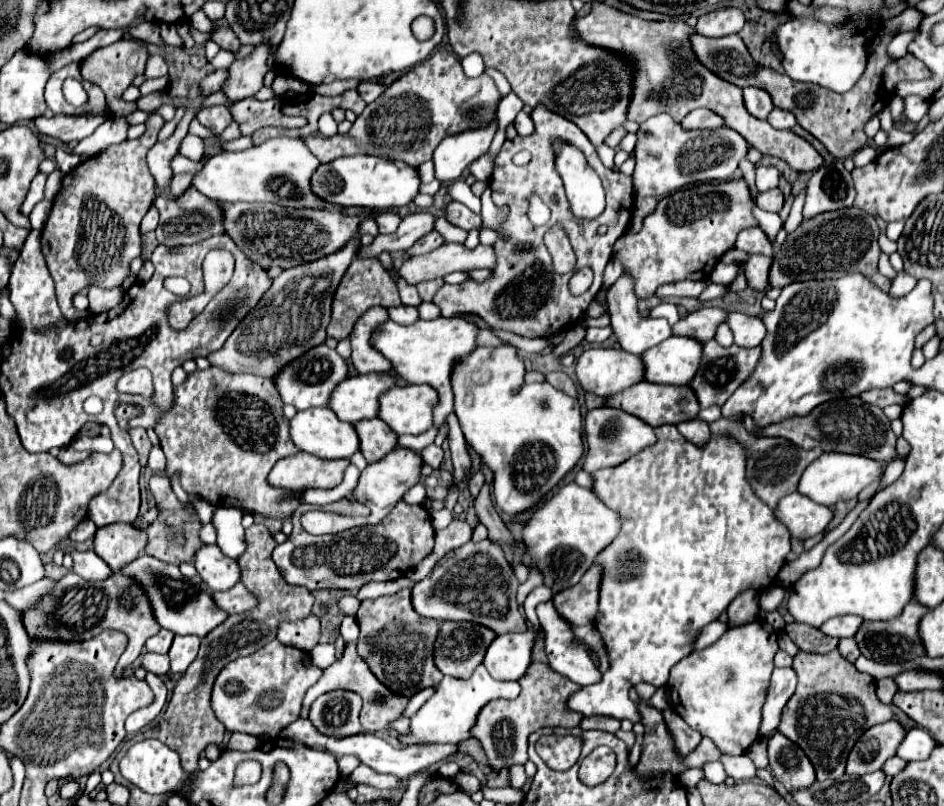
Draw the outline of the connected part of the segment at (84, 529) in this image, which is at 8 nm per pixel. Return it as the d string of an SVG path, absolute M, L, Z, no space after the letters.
M81 521L73 531L71 531L71 541L87 541L87 539L91 539L93 535L95 535L95 531L97 531L97 525L93 523L93 521Z

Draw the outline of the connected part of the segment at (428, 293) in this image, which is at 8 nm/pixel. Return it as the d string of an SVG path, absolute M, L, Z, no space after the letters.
M435 279L435 281L429 281L429 283L419 283L419 285L417 285L419 297L421 297L423 301L431 301L433 295L435 295L435 291L437 291L441 285L443 285L441 279Z

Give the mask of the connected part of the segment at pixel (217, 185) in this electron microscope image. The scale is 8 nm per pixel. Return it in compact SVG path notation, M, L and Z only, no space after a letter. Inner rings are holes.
M277 137L277 139L267 139L265 143L261 143L259 147L249 147L243 151L235 151L235 153L217 153L211 155L205 165L201 167L199 175L193 177L191 185L201 191L203 195L207 195L213 201L219 203L237 203L237 201L269 201L269 203L277 203L283 207L321 207L325 205L325 201L321 201L317 195L311 193L309 189L309 179L313 175L313 171L319 167L319 161L313 157L313 153L305 147L303 139L287 139L287 137ZM279 179L279 187L271 189L271 181Z

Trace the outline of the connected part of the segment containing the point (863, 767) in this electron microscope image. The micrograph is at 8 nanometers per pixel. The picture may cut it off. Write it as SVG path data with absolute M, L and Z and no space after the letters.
M895 719L867 729L849 753L847 775L865 775L879 771L881 765L895 755L905 733L907 731Z

